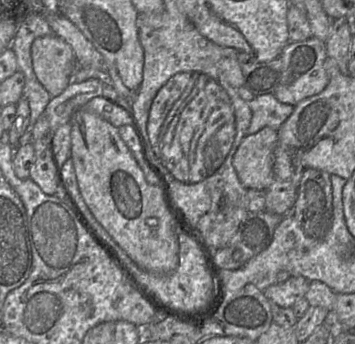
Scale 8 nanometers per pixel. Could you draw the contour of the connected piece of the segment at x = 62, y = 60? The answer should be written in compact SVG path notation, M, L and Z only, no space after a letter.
M51 33L34 40L31 56L39 82L51 97L59 96L71 83L77 62L71 46Z

